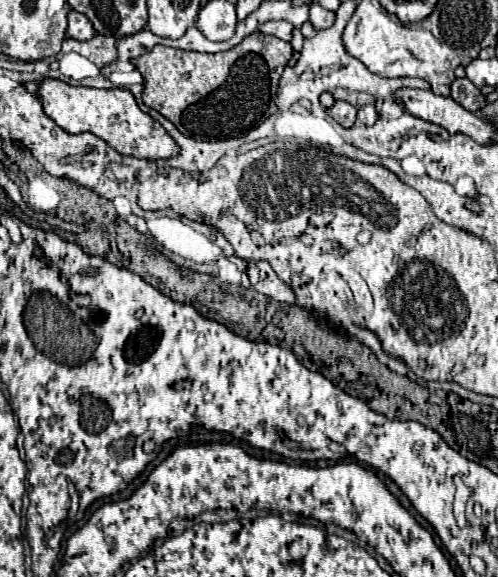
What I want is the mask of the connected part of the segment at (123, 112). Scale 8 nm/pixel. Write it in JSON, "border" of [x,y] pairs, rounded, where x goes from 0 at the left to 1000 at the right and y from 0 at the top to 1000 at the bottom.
{"border":[[[88,135],[76,146],[76,170],[88,187],[88,198],[141,232],[161,232],[161,229],[193,232],[233,263],[253,270],[293,274],[293,277],[341,274],[357,267],[357,253],[349,250],[349,243],[333,232],[333,225],[313,208],[305,208],[297,198],[289,198],[277,187],[261,156],[245,156],[245,153],[193,156],[173,149],[141,149],[108,135]]]}

